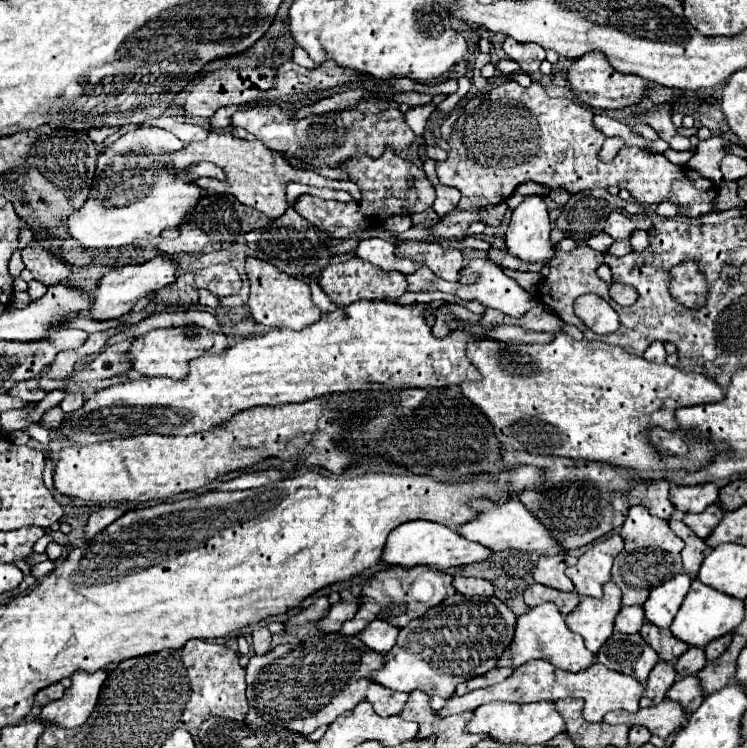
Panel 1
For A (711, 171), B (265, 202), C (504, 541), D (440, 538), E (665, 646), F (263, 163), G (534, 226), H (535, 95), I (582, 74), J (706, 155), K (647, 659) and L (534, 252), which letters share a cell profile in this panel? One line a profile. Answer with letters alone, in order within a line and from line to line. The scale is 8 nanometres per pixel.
A J
B F
C
D
E
G L
H
I
K

